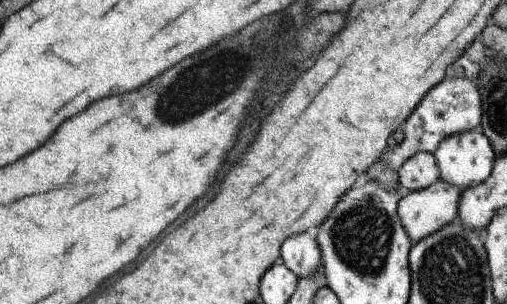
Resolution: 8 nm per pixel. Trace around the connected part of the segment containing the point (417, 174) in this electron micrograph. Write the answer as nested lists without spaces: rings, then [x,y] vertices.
[[[422,152],[411,157],[402,164],[399,184],[409,193],[425,190],[433,186],[440,178],[440,168],[437,166],[436,156]]]

